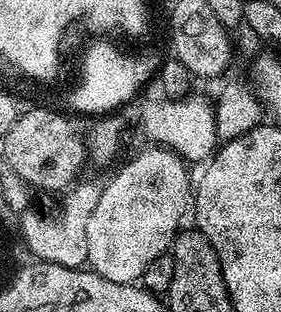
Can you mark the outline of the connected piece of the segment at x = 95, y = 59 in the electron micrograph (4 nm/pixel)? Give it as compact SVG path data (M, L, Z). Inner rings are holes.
M96 45L82 55L82 71L78 86L70 95L70 103L78 113L100 117L132 100L138 91L159 72L162 59L130 59L109 45Z

